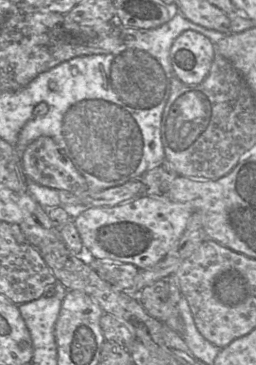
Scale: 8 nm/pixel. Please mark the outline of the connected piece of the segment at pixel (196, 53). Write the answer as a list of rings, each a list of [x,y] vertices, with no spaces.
[[[187,30],[172,44],[170,61],[175,75],[186,85],[198,85],[209,74],[216,45],[204,35]]]

